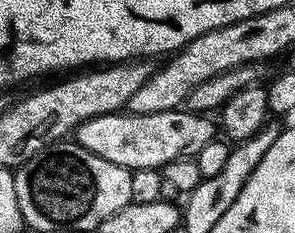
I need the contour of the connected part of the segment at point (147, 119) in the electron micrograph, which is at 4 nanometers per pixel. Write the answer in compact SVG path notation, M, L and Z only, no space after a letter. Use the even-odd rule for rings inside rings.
M189 109L139 115L120 110L84 121L72 135L88 153L96 153L96 157L104 157L104 161L112 161L112 165L127 167L130 172L153 167L161 169L177 159L198 156L200 149L215 139L216 123L210 119L213 118L209 114Z

